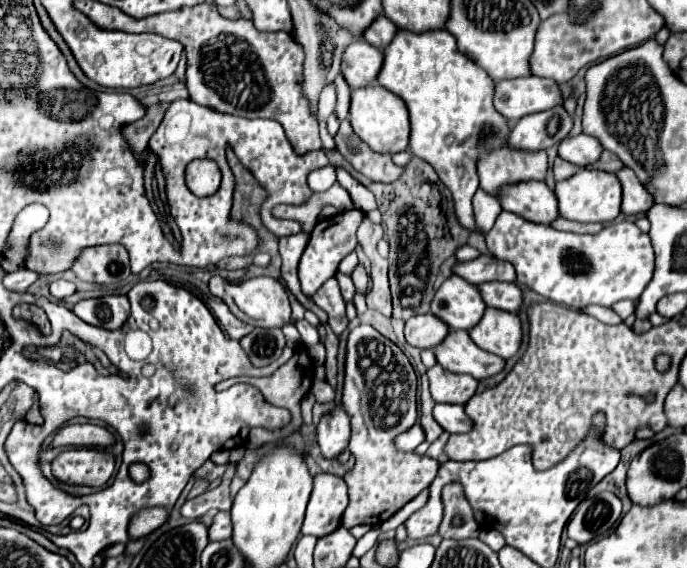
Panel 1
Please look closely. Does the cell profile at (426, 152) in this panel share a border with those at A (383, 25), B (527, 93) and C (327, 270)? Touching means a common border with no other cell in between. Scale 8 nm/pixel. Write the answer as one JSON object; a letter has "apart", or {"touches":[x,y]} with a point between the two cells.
{"A":{"touches":[391,40]},"B":{"touches":[496,109]},"C":"apart"}

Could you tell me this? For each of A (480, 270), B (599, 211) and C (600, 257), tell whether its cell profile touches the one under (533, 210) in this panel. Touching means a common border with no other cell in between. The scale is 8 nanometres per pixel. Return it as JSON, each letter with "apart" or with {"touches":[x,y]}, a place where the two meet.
{"A":"apart","B":{"touches":[557,202]},"C":{"touches":[525,218]}}

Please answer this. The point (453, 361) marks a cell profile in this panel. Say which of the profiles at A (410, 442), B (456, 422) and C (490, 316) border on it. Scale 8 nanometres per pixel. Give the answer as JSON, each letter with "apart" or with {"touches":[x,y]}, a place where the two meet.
{"A":"apart","B":"apart","C":{"touches":[482,348]}}

